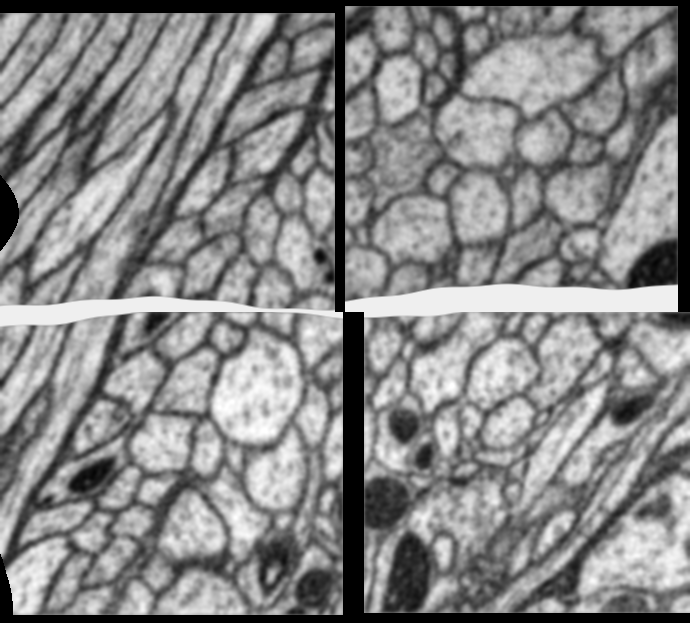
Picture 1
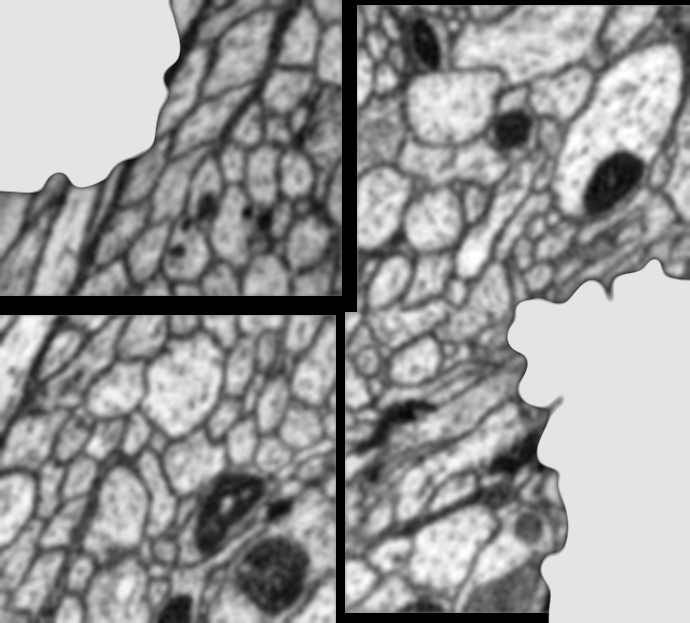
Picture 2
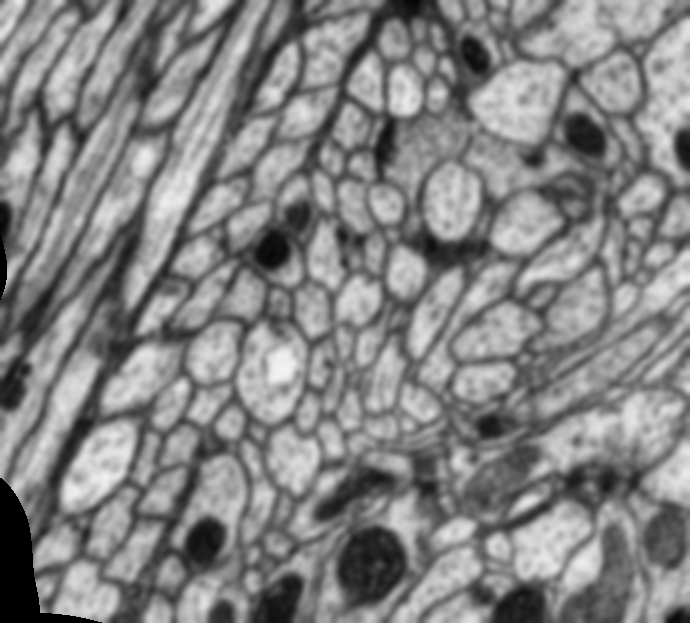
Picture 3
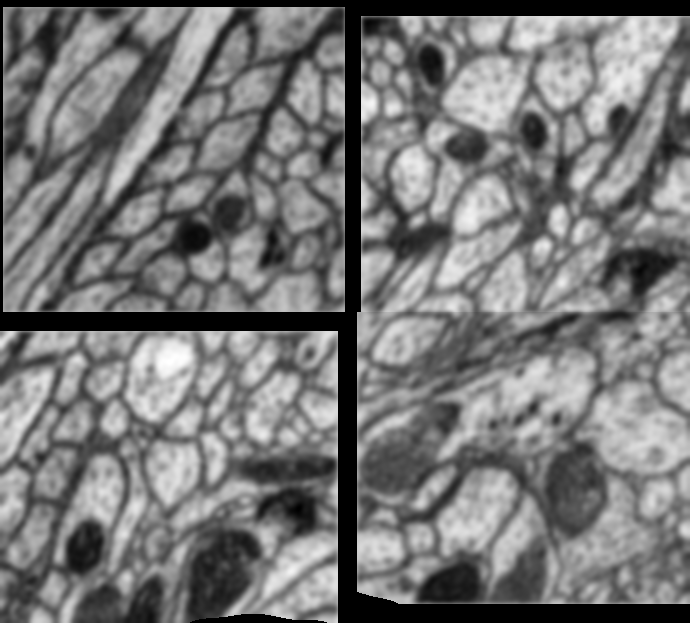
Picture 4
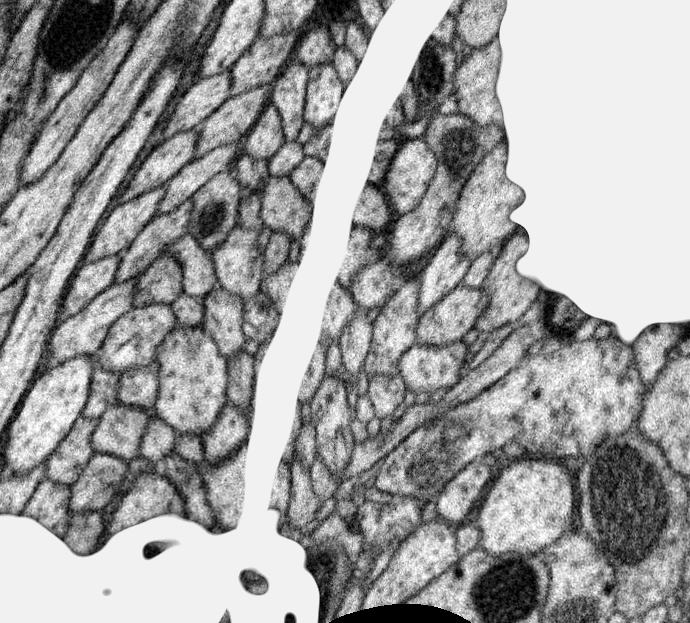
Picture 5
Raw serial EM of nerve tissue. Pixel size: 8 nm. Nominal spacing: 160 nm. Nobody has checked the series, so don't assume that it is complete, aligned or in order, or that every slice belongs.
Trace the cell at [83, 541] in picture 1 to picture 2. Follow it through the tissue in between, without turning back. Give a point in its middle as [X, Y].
[51, 475]

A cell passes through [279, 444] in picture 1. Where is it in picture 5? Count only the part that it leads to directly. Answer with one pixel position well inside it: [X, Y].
[238, 488]

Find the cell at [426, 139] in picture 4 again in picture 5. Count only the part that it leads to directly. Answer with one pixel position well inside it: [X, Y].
[459, 145]

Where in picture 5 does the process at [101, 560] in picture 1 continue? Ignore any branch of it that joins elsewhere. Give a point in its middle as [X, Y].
[92, 491]

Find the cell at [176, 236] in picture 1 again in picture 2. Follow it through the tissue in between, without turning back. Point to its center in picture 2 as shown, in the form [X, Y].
[139, 181]

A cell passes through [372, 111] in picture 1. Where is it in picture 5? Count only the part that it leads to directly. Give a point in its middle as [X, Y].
[266, 138]

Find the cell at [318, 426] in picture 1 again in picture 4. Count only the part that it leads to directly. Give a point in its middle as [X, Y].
[187, 425]

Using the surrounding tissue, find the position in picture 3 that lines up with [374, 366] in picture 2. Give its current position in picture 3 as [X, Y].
[437, 374]

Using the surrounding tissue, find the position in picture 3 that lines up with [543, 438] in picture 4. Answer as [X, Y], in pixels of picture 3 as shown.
[640, 478]

